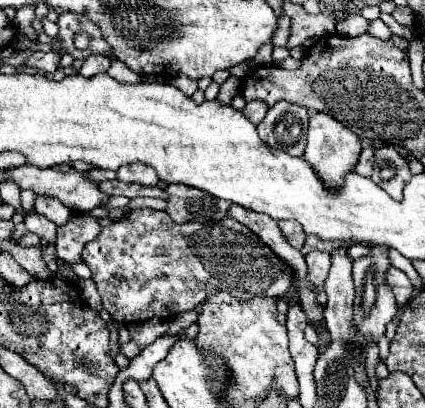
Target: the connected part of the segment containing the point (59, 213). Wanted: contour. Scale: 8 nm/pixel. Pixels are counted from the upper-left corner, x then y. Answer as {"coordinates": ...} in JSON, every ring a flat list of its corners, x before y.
{"coordinates":[[37,195,35,197,35,211,41,213,41,215,45,215,47,219,51,219,55,225,65,225,67,219,69,219,69,215,71,215,71,209,67,209,57,199,45,197,45,195]]}

